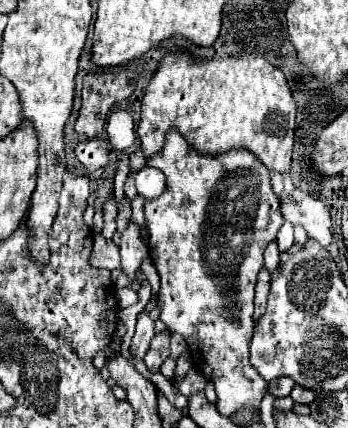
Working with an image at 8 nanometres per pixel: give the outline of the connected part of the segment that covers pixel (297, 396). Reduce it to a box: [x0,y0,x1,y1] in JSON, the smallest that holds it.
[290,386,316,404]

